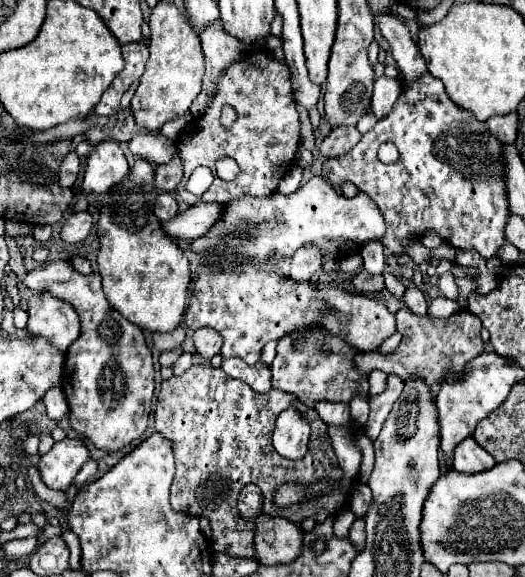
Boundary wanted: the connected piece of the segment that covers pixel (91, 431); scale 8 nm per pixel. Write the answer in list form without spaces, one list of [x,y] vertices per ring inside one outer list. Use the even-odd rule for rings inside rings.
[[[52,261],[44,263],[40,269],[34,269],[26,275],[26,287],[50,293],[74,307],[74,311],[80,317],[80,337],[68,347],[66,361],[64,361],[64,375],[62,375],[62,389],[66,393],[68,405],[70,405],[70,423],[72,429],[86,435],[96,447],[106,451],[116,451],[130,441],[138,439],[148,425],[148,415],[152,407],[152,395],[154,395],[154,367],[152,367],[152,353],[146,347],[144,333],[132,325],[128,319],[124,319],[116,309],[110,307],[102,293],[102,279],[98,273],[82,275],[78,273],[68,261]]]

